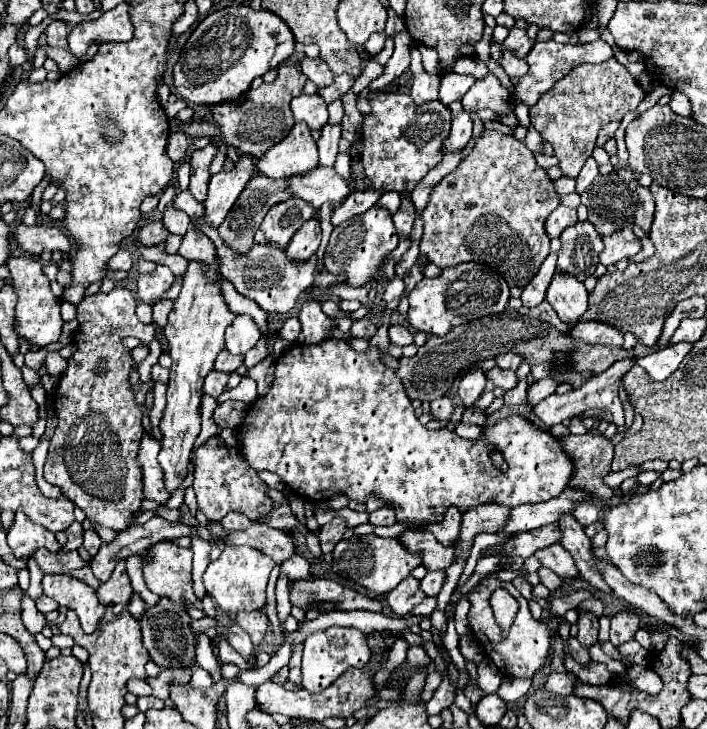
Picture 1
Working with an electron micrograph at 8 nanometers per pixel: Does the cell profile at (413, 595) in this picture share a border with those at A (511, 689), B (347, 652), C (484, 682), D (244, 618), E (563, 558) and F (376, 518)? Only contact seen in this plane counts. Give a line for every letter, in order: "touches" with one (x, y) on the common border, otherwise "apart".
A: apart
B: apart
C: apart
D: apart
E: apart
F: apart

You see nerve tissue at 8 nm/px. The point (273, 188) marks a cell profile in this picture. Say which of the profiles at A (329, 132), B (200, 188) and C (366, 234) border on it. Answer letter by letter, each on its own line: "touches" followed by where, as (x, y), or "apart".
A: apart
B: apart
C: apart

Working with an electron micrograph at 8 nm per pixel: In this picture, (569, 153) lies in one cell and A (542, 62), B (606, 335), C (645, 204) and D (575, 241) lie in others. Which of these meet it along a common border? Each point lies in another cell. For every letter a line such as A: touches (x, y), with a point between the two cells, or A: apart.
A: touches (567, 73)
B: apart
C: apart
D: apart

